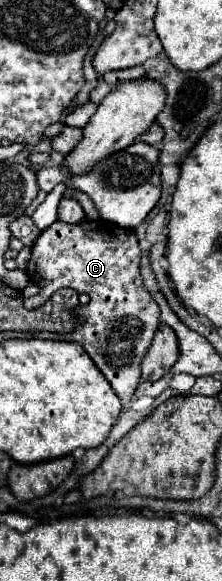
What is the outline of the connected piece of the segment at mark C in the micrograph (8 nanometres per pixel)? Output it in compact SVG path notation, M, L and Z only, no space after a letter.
M56 220L40 232L26 264L26 274L30 282L40 286L40 292L24 300L25 308L42 306L58 288L72 288L90 296L88 306L78 306L72 312L82 324L70 334L60 334L60 340L78 342L120 400L132 398L142 382L140 364L160 328L160 310L142 284L138 262L140 246L134 230L102 220L84 220L78 224Z

